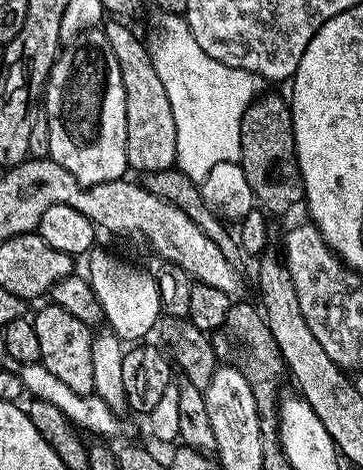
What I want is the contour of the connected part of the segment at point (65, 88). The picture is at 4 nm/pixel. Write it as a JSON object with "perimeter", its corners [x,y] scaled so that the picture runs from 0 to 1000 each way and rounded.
{"perimeter":[[[281,60],[248,62],[212,83],[171,98],[152,140],[129,160],[124,226],[135,249],[138,336],[168,347],[201,381],[229,394],[264,394],[331,383],[353,366],[350,281],[344,279],[344,185],[333,177],[333,143],[322,143],[322,117],[300,100],[300,83]]]}

